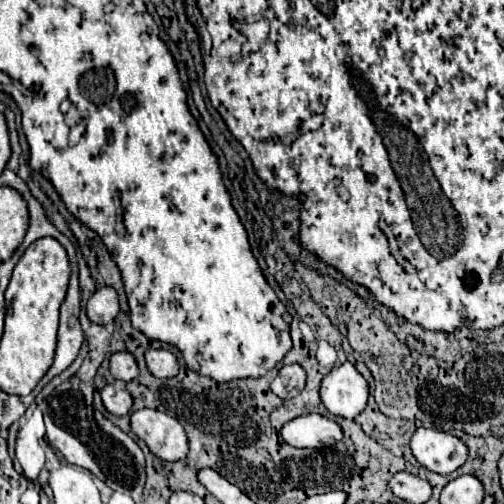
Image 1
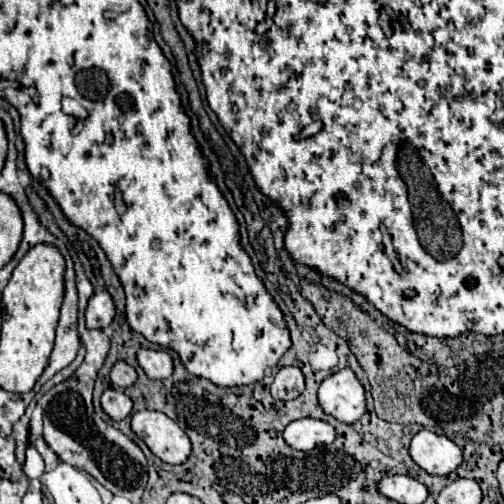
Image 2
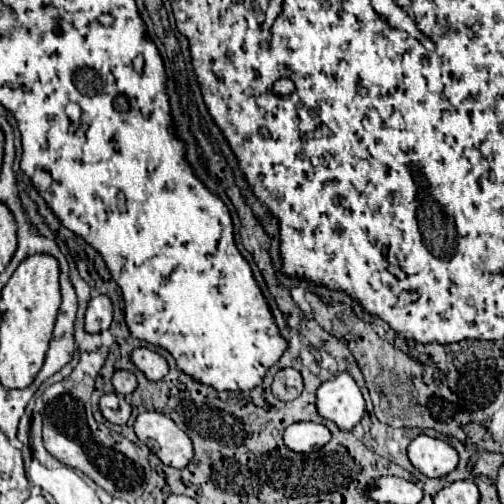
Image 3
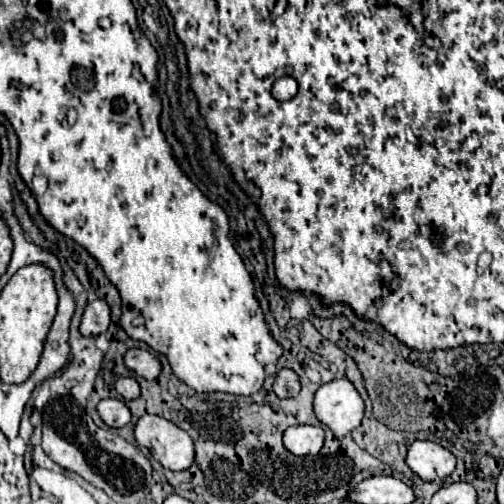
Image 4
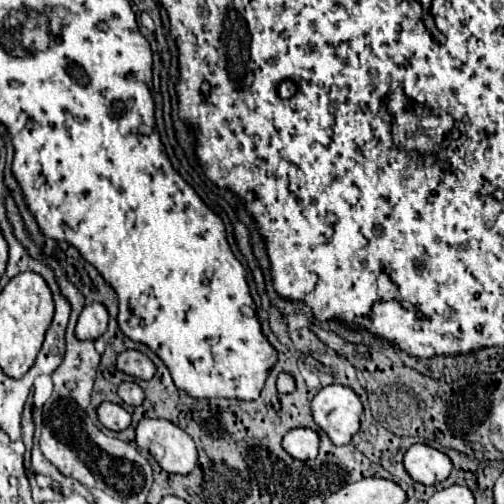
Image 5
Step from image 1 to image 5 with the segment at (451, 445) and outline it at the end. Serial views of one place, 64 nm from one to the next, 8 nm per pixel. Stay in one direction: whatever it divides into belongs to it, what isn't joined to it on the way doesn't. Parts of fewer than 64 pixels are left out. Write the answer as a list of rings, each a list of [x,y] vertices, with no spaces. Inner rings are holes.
[[[412,444],[404,454],[404,468],[416,482],[432,486],[450,476],[452,460],[428,444]]]

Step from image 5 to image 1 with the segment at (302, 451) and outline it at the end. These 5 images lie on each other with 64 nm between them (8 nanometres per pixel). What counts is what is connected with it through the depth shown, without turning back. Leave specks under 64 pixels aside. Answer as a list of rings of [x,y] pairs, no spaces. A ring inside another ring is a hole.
[[[304,414],[282,426],[282,438],[296,448],[322,448],[338,442],[344,436],[342,428],[322,416],[322,414]]]

